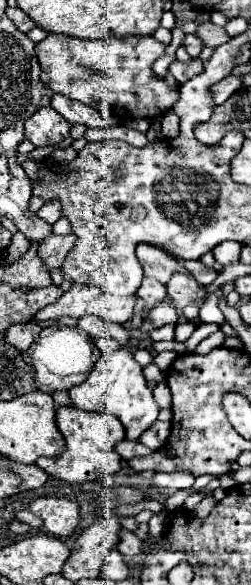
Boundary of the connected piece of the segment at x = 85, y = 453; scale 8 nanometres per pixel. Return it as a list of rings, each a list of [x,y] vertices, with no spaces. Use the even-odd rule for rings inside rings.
[[[73,405],[69,407],[59,407],[57,409],[57,427],[65,437],[65,451],[59,457],[39,457],[37,465],[51,477],[61,479],[65,483],[85,483],[85,481],[93,481],[99,477],[107,477],[107,475],[115,475],[121,469],[121,455],[115,451],[115,445],[119,441],[125,439],[125,431],[123,425],[107,413],[89,413],[89,411],[79,411]]]

